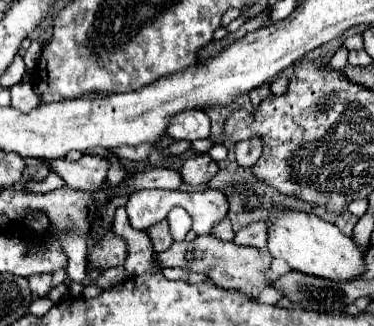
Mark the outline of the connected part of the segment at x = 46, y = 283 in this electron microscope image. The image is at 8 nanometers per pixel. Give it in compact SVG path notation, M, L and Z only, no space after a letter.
M67 265L59 271L53 271L53 273L47 273L47 275L31 275L29 277L29 285L31 285L31 293L33 297L45 297L49 293L49 289L57 287L59 283L63 283L67 277Z

